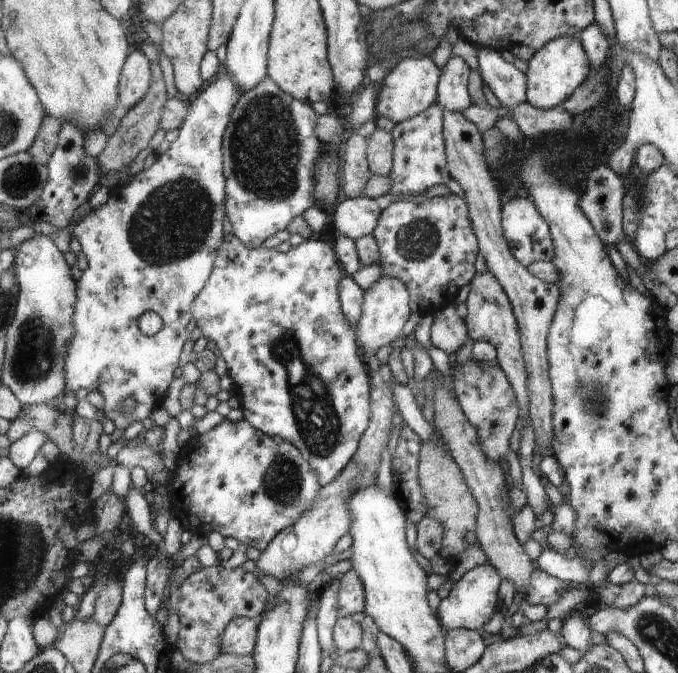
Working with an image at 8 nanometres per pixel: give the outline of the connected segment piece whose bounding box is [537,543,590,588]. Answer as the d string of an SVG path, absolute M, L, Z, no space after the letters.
M547 543L546 546L542 546L542 552L537 560L540 569L558 580L570 582L577 588L589 585L590 570L584 566L580 556L566 558L566 555L559 554Z

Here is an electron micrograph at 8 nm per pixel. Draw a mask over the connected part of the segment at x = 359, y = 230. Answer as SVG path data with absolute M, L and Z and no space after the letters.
M362 194L358 198L341 197L330 215L330 222L339 235L358 240L361 236L370 235L377 226L383 212L377 199Z

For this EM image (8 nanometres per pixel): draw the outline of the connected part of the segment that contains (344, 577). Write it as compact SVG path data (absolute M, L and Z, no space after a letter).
M354 569L339 576L338 610L341 616L351 617L356 612L365 612L363 583Z

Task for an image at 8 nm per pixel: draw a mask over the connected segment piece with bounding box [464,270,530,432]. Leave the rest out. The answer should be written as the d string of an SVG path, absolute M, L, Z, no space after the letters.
M486 270L483 273L478 272L478 276L475 276L474 280L470 280L470 292L465 303L467 313L464 319L468 336L475 341L490 342L496 348L497 364L513 385L520 408L520 418L518 418L516 427L518 432L522 432L530 410L529 373L525 367L524 353L521 351L520 326L517 324L517 317L513 312L512 301L497 277L490 270Z

